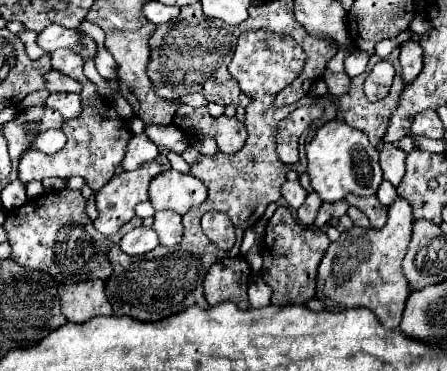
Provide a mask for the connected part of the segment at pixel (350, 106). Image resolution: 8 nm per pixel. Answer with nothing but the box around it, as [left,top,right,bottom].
[339,48,405,146]

